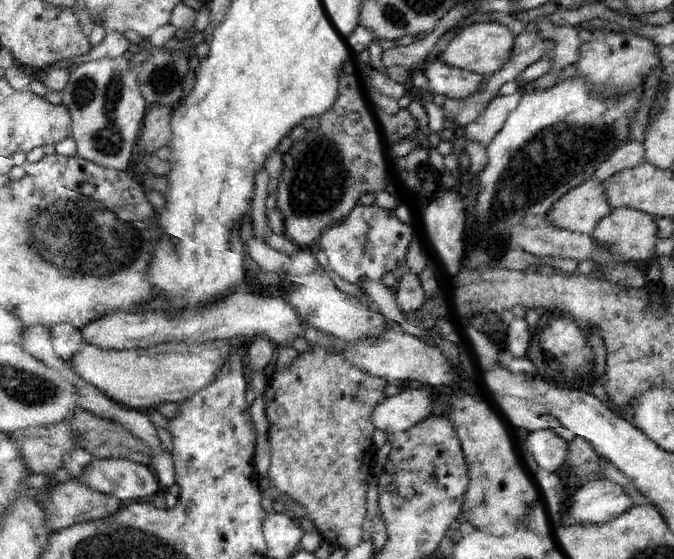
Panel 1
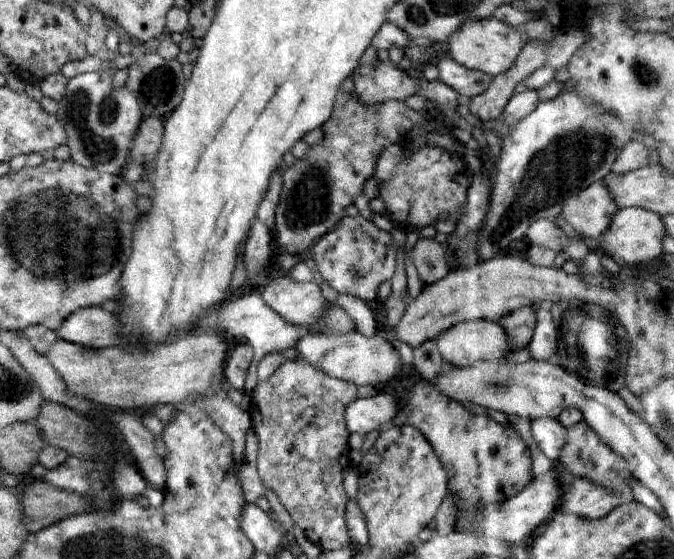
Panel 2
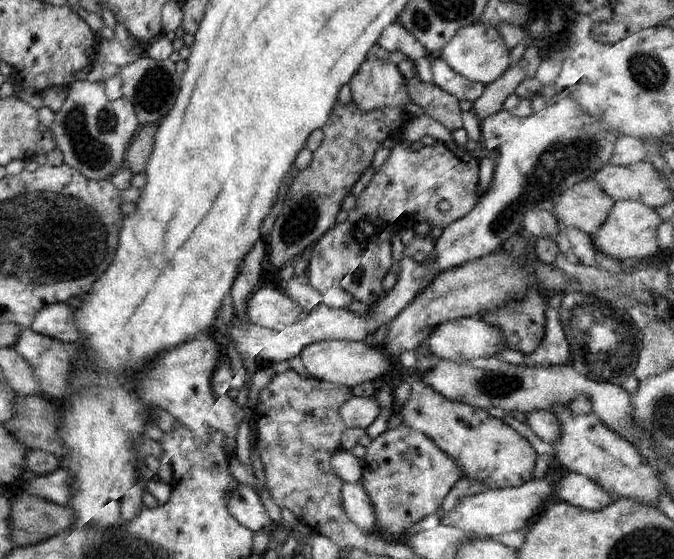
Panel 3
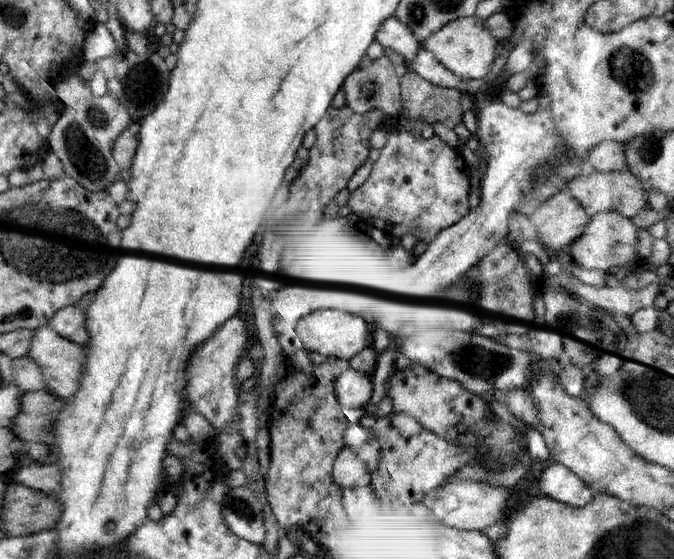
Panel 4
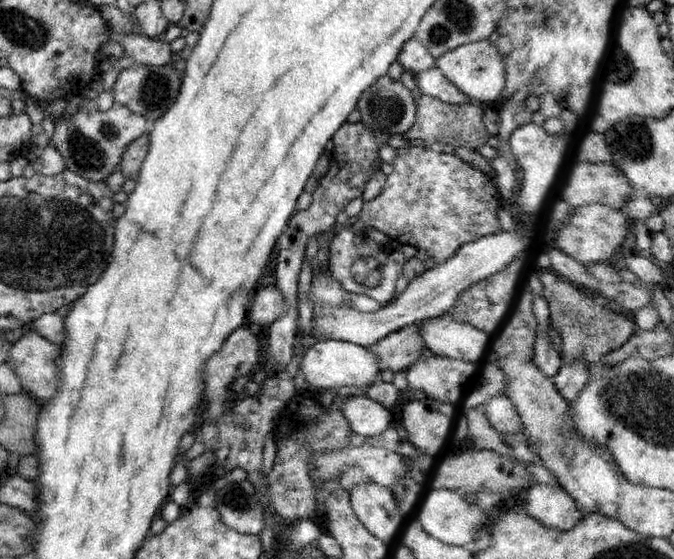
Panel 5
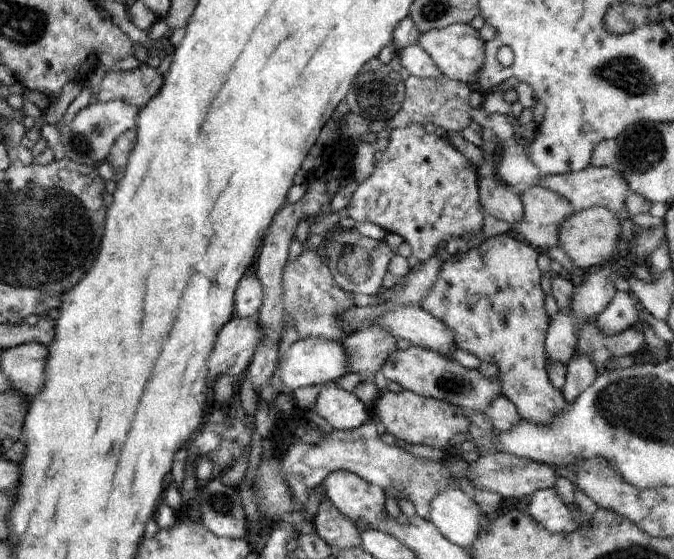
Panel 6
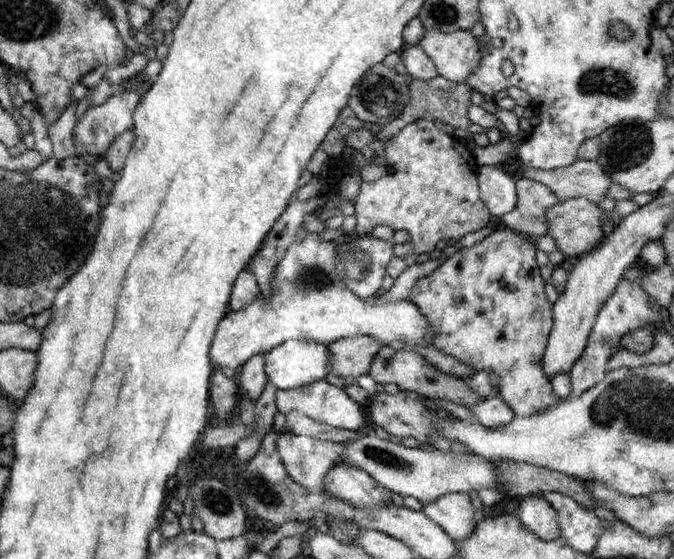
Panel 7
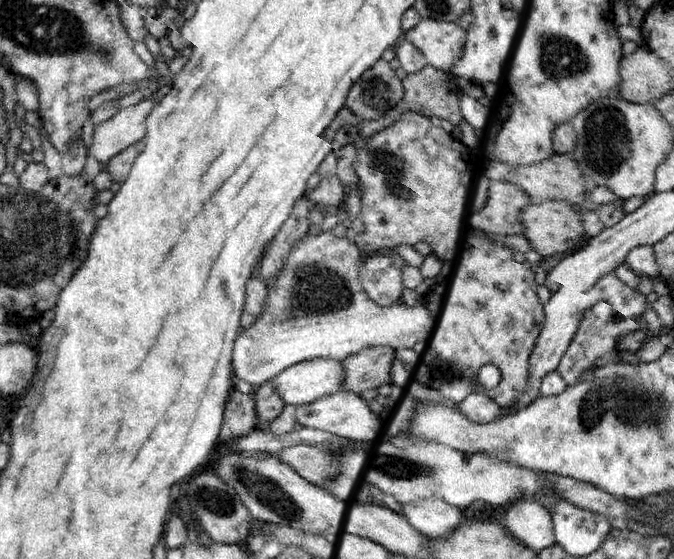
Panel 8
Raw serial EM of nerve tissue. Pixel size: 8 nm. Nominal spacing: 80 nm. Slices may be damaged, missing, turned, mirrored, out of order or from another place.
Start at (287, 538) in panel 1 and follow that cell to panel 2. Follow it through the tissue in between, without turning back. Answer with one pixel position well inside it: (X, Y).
(264, 532)

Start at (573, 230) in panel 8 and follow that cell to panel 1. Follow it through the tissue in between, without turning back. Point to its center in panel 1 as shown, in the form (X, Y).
(631, 235)

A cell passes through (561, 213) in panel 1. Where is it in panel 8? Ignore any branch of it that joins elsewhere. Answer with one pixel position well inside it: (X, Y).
(502, 217)

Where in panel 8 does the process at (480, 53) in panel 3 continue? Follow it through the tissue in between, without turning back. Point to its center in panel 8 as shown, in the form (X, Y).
(442, 44)

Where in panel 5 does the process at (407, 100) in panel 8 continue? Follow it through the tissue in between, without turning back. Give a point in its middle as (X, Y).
(437, 123)

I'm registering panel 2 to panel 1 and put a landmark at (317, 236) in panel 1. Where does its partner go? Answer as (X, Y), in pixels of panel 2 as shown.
(311, 246)

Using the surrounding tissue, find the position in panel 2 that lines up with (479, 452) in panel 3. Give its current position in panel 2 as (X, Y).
(473, 458)

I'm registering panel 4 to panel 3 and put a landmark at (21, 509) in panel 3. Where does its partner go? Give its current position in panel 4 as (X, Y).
(26, 498)

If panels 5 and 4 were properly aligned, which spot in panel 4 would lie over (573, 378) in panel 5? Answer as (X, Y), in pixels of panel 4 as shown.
(576, 368)

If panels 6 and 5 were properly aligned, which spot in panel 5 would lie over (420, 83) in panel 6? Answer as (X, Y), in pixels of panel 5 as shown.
(430, 102)

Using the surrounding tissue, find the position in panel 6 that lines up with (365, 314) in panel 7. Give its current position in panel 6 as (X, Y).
(368, 313)

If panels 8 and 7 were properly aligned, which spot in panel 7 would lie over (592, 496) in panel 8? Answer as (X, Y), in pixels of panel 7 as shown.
(592, 495)

